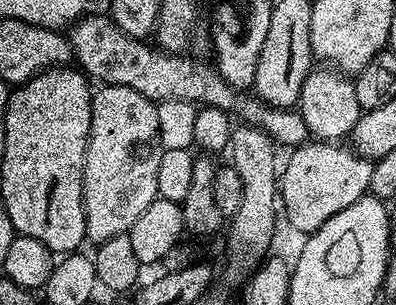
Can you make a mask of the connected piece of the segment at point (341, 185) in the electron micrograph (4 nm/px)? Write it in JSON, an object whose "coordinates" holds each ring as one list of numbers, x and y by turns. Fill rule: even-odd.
{"coordinates":[[309,141,298,147,291,148,288,160,283,160,282,170,278,175,278,199,282,204,282,215,288,218,288,223,296,231,311,233,317,231,334,213,342,213,346,205,354,205,363,195,369,194,370,173,372,163,367,159,361,159,355,151,347,146,337,145,332,141]]}

